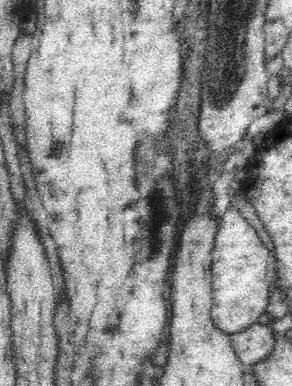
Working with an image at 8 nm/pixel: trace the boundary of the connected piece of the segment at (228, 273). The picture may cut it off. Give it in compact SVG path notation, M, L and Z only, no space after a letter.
M230 205L223 213L218 233L214 237L212 245L212 283L213 283L213 306L211 307L211 318L214 325L224 331L224 333L238 333L248 329L250 325L258 322L260 315L264 315L268 309L268 299L270 299L270 285L266 280L266 267L270 251L262 243L256 230L242 217L237 206Z

